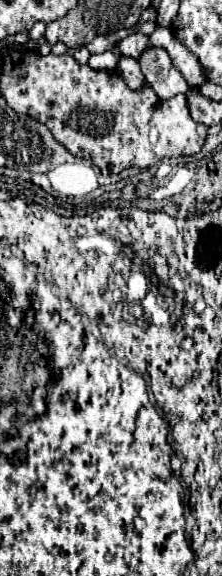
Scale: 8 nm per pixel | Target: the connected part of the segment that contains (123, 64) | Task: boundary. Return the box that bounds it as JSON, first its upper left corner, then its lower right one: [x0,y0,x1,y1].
[117,58,145,88]

